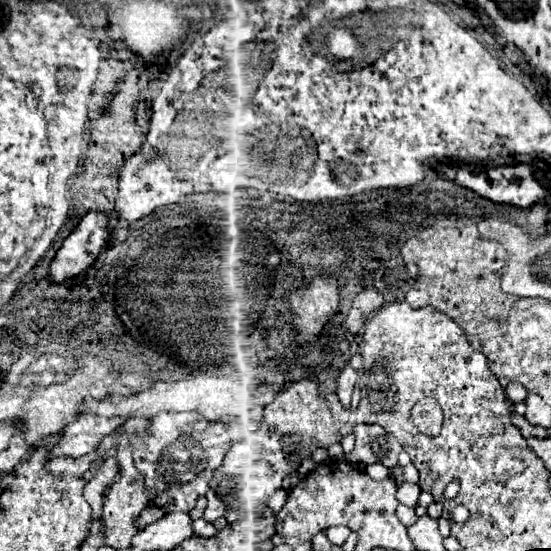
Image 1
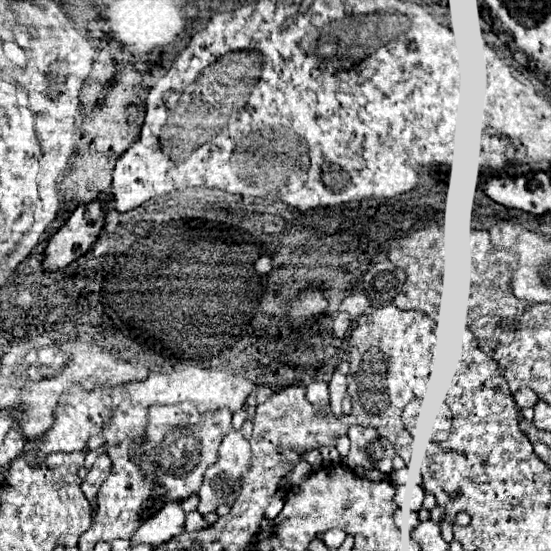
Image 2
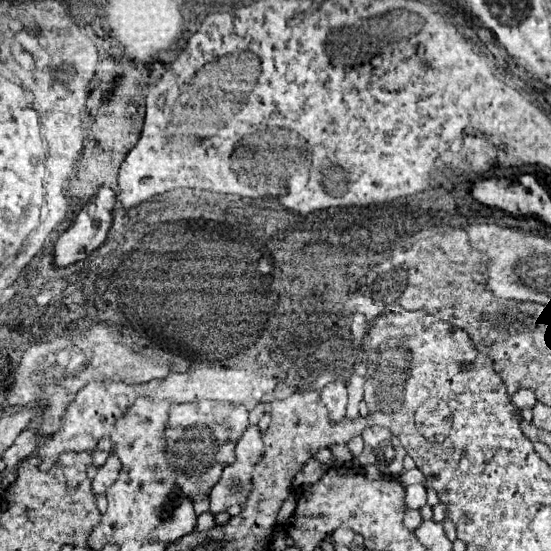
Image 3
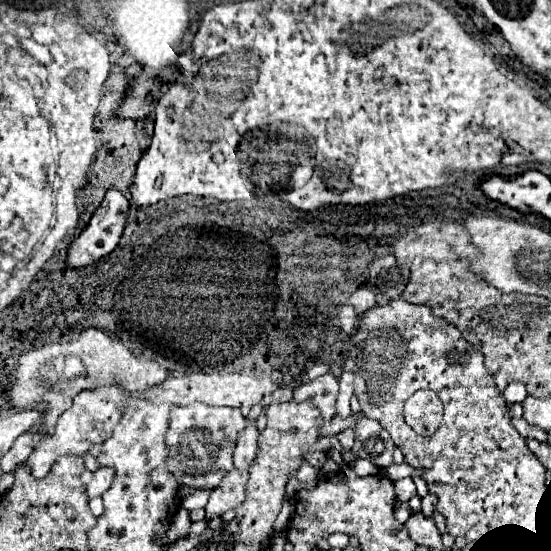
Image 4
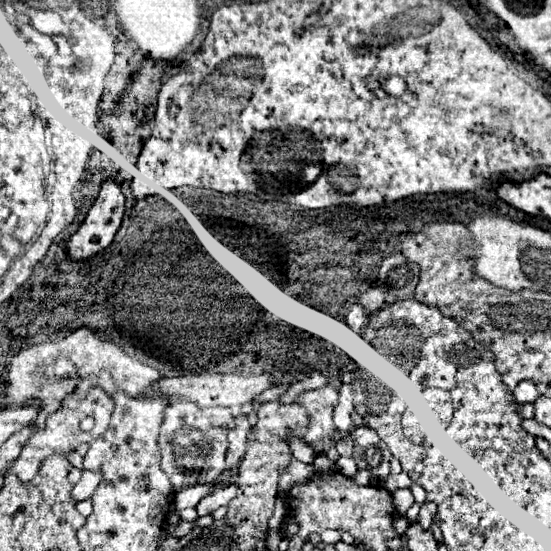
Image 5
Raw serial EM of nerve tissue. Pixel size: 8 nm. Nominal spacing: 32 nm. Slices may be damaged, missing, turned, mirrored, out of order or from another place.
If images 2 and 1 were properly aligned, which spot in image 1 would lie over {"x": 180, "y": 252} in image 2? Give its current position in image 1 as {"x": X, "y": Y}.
{"x": 190, "y": 258}

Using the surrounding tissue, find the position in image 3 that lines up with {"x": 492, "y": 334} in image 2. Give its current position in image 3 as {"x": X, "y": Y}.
{"x": 487, "y": 333}

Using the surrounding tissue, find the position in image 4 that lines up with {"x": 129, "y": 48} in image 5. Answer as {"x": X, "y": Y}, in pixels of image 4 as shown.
{"x": 126, "y": 60}

